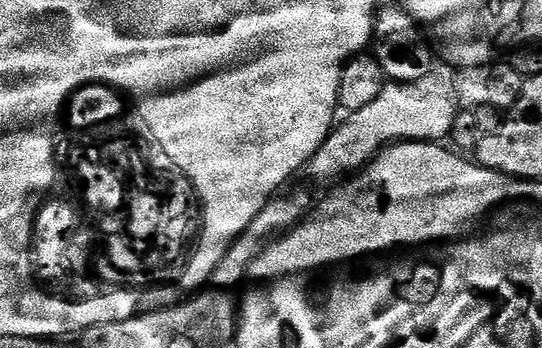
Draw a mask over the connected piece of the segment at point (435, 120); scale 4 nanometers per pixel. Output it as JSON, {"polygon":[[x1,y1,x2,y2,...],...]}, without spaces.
{"polygon":[[433,74,417,84,385,83,377,101,351,113,345,124,340,122,335,125,334,131,309,162,306,175,316,184,331,185,359,173,379,152,397,142,443,141,454,126,458,105,455,90,438,76]]}

